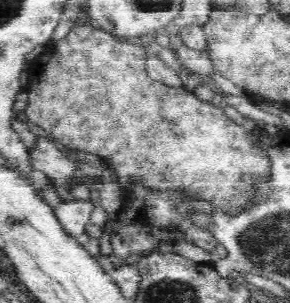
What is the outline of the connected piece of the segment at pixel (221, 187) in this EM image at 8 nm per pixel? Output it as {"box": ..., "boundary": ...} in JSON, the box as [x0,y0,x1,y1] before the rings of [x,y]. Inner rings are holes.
{"box":[25,22,273,215],"boundary":[[[90,22],[76,24],[64,39],[53,43],[44,50],[38,59],[30,60],[26,66],[28,77],[25,90],[28,93],[28,103],[25,114],[28,122],[36,125],[36,127],[41,127],[44,133],[50,134],[50,137],[54,137],[54,140],[57,140],[61,147],[65,147],[69,151],[86,152],[98,156],[101,160],[106,160],[114,168],[120,185],[126,186],[130,182],[141,183],[142,186],[152,185],[154,190],[178,189],[180,187],[179,190],[195,193],[198,197],[206,199],[216,208],[217,213],[236,215],[238,212],[244,212],[246,208],[257,201],[257,190],[261,185],[260,183],[266,183],[273,178],[273,163],[270,162],[269,153],[263,147],[258,147],[258,145],[254,147],[248,133],[242,127],[234,125],[230,119],[226,119],[226,115],[220,111],[220,107],[198,99],[196,94],[192,95],[192,92],[185,87],[171,88],[161,81],[150,78],[145,68],[148,54],[145,46],[123,42],[122,38],[108,33],[106,29],[94,27]]]}

